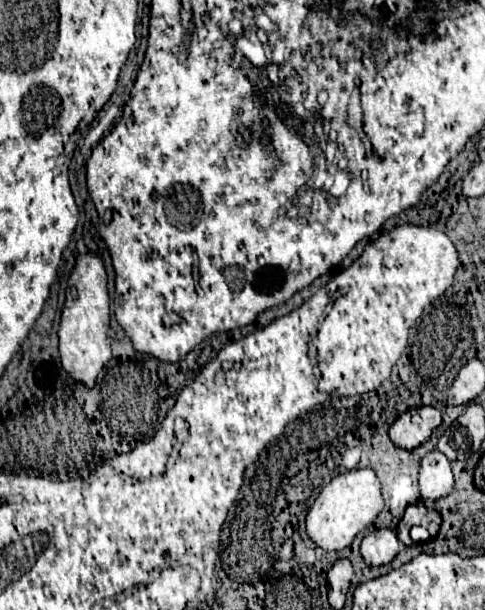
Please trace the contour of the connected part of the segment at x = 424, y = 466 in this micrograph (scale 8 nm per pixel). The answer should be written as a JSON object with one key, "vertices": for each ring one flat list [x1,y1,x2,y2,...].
{"vertices":[[439,450,429,452,421,460,419,490,425,502,435,502,453,490,453,472,449,460]]}

